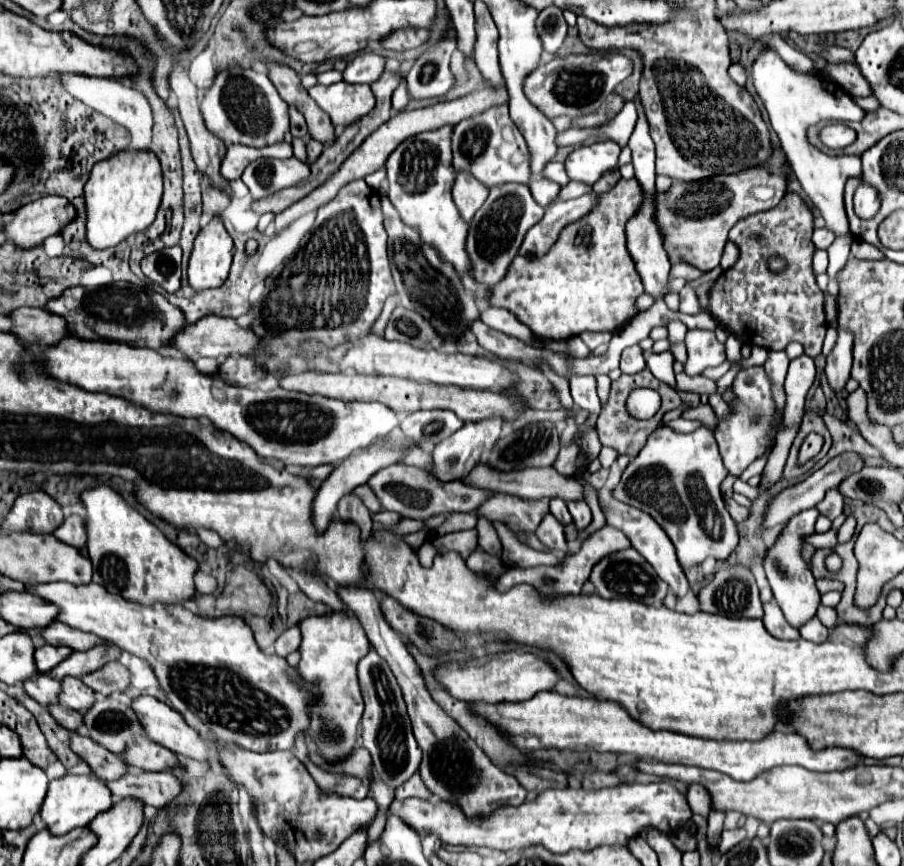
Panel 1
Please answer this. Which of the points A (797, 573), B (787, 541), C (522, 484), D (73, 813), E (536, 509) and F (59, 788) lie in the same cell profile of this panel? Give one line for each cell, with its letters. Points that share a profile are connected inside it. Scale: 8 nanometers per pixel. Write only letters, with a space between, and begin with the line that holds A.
A B
C
D F
E

